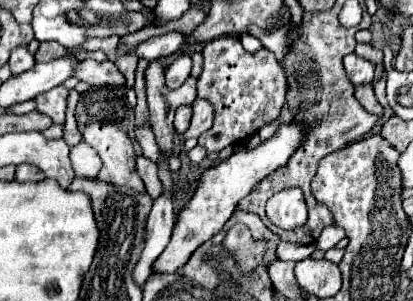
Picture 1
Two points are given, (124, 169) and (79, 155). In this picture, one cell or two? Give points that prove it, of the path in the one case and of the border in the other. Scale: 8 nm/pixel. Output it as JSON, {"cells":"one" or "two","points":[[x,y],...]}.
{"cells":"two","points":[[83,141],[86,142],[86,144],[89,144],[101,158],[102,167],[98,172],[97,178]]}

